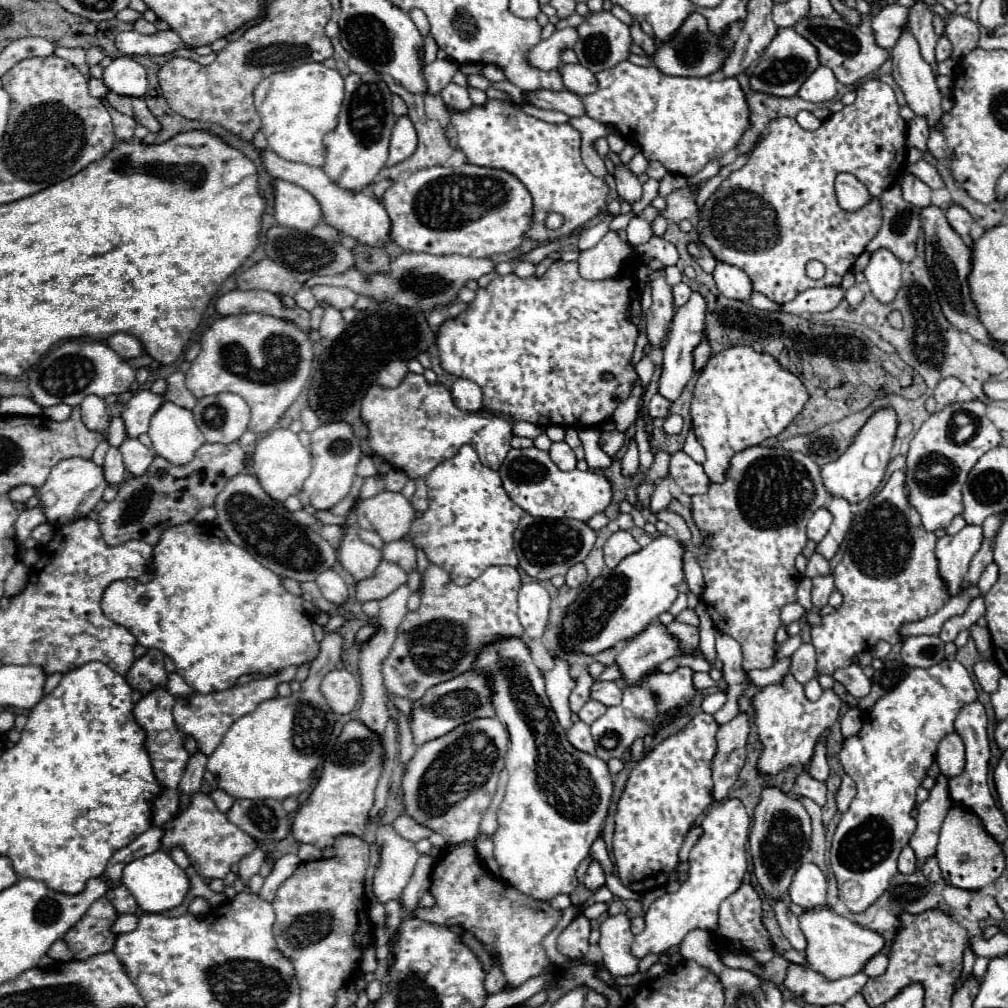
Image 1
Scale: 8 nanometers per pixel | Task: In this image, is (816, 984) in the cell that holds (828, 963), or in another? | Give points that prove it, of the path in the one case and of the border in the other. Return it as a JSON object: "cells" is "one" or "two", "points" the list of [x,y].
{"cells":"two","points":[[807,965],[811,967],[811,970],[822,974],[830,981],[853,976],[853,974],[863,971]]}

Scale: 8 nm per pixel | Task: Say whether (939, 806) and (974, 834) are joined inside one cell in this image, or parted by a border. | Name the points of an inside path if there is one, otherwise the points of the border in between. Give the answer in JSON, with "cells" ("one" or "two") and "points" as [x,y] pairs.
{"cells":"two","points":[[936,855],[936,847],[938,844],[939,834],[943,822],[947,817],[947,812],[949,812],[949,810],[951,809],[952,803]]}

